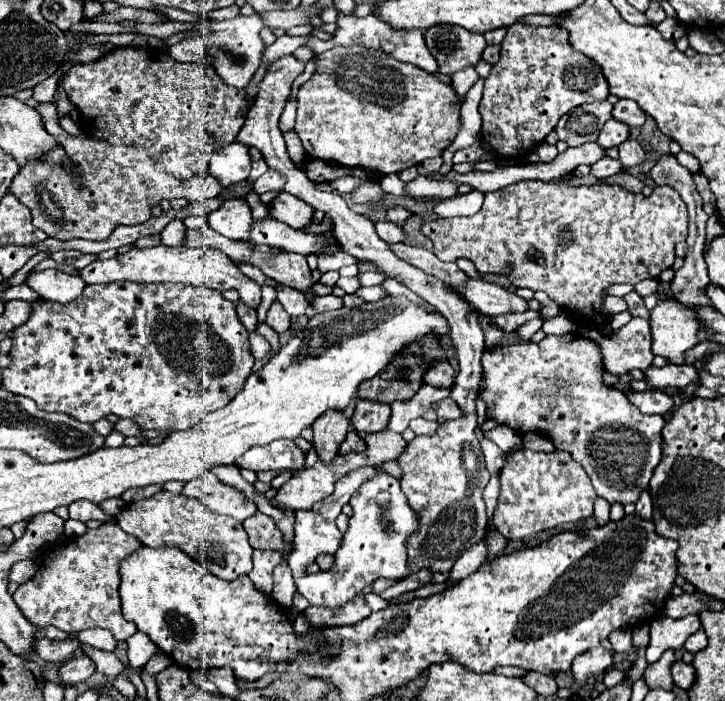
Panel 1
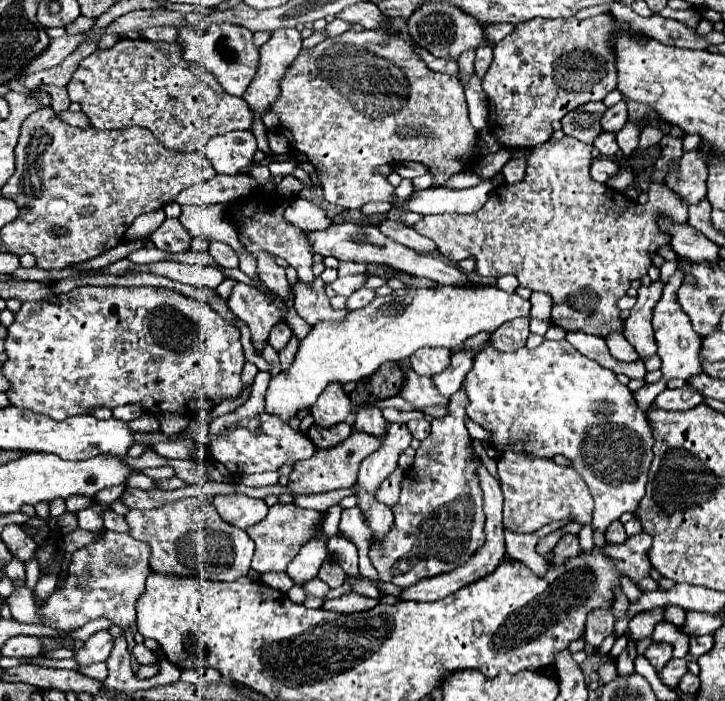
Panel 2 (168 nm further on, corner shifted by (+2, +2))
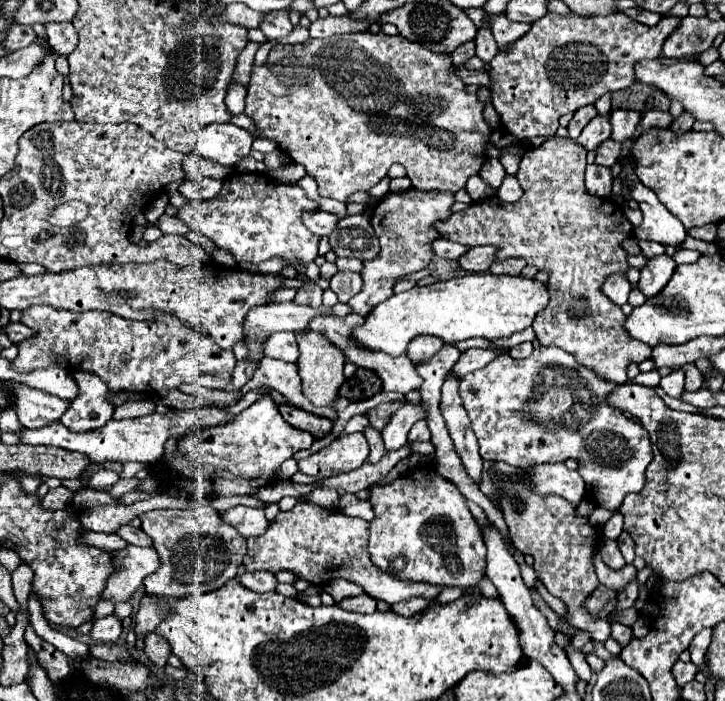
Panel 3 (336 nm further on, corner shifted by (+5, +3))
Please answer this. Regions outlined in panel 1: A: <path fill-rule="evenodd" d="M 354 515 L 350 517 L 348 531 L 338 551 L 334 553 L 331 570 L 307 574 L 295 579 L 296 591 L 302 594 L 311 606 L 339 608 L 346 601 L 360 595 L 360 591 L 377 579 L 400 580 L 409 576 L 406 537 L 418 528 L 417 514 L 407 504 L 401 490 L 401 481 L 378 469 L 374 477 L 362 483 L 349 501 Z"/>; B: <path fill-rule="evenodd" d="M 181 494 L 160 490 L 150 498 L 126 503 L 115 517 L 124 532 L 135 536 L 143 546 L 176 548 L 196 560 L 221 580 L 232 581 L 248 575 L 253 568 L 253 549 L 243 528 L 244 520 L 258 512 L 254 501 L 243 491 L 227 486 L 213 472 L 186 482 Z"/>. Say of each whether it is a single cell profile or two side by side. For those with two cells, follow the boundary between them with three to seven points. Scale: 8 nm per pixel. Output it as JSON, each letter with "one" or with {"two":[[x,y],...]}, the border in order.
{"A":"one","B":{"two":[[181,495],[202,501],[216,512],[230,515],[243,522]]}}

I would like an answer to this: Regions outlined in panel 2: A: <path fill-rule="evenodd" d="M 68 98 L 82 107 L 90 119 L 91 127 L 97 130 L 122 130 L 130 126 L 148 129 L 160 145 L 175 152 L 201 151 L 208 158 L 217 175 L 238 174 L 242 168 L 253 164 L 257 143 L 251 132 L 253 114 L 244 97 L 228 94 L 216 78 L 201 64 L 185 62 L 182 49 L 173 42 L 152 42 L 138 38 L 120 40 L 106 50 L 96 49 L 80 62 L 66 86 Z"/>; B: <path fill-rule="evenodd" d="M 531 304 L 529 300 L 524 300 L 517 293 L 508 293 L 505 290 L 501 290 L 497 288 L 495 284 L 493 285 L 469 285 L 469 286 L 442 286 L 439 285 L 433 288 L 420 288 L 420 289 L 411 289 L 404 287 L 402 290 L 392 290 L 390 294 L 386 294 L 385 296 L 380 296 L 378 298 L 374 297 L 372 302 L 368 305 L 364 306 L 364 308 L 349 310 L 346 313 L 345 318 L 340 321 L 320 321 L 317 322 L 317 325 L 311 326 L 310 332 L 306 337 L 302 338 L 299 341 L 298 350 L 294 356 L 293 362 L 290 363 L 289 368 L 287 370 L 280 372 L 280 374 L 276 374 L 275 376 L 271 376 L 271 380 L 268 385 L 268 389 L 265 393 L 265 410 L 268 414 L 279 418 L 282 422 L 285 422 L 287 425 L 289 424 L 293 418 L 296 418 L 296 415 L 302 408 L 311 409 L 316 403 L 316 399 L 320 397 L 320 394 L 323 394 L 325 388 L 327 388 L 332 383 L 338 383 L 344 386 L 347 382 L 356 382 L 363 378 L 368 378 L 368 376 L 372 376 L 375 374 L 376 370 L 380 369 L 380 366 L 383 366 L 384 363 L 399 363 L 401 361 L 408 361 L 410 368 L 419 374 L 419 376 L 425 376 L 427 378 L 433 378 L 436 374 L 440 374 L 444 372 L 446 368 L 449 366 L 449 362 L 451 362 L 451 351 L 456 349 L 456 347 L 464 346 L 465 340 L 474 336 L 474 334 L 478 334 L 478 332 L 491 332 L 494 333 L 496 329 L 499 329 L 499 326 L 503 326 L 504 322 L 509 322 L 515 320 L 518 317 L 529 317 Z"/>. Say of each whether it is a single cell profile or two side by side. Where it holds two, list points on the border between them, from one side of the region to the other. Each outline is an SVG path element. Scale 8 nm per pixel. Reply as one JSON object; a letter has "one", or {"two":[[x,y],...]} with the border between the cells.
{"A":{"two":[[250,130],[236,129],[216,135],[203,146],[202,152]]},"B":{"two":[[451,350],[443,346],[424,346],[406,360]]}}

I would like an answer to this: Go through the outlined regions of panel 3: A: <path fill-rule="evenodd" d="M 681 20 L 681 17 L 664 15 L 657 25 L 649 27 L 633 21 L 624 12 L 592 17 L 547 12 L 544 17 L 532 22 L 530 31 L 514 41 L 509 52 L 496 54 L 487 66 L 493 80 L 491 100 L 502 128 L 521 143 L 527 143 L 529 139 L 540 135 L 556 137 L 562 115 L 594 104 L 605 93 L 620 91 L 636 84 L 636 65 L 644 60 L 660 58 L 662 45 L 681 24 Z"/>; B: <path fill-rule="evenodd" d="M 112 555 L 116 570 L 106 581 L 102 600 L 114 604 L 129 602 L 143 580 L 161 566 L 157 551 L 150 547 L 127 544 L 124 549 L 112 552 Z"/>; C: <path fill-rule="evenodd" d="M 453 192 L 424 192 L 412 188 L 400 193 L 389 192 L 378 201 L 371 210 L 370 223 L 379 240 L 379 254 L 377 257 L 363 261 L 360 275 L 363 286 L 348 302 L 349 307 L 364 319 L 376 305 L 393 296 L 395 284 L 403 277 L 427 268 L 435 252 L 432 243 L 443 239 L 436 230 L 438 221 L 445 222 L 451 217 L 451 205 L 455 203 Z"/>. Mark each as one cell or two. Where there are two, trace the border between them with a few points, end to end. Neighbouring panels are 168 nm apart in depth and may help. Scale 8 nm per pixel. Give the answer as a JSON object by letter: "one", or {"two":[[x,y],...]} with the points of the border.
{"A":"one","B":"one","C":"one"}

